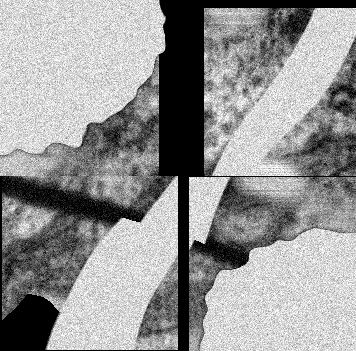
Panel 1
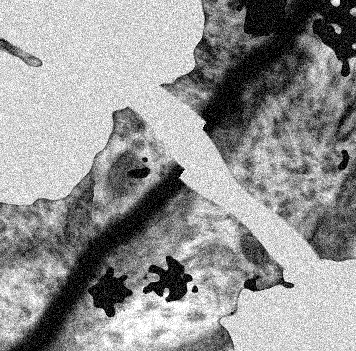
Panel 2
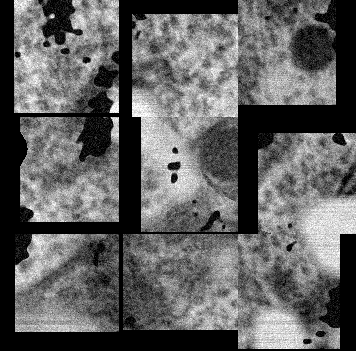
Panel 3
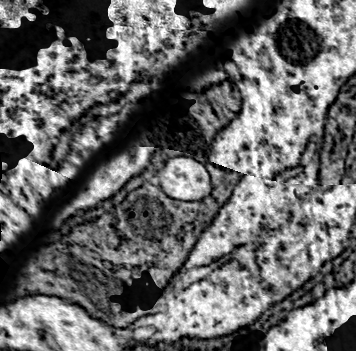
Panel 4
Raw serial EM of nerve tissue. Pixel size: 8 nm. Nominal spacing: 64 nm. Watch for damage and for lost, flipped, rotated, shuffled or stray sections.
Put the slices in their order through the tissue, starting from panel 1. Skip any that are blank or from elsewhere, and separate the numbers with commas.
1, 2, 3, 4

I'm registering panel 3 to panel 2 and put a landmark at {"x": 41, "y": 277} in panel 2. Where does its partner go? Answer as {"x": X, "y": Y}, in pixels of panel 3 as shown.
{"x": 78, "y": 203}

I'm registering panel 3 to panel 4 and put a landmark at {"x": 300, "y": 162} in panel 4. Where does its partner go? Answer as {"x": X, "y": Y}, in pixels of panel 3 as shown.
{"x": 342, "y": 190}

